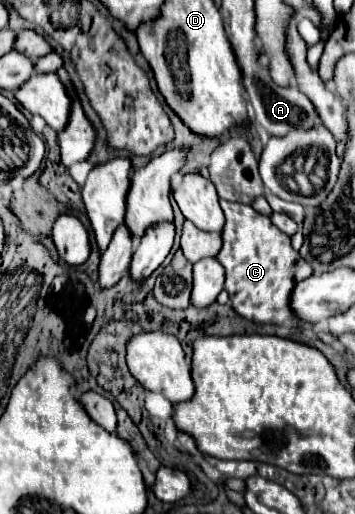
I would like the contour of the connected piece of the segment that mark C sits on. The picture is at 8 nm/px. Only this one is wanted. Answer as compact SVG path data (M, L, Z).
M221 199L221 209L225 213L225 227L223 247L217 259L227 271L225 289L233 309L255 323L291 323L295 327L305 327L289 305L289 293L293 293L297 281L311 277L311 265L291 247L291 237L281 233L269 217L257 213L253 207Z

